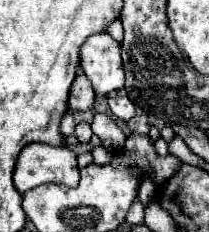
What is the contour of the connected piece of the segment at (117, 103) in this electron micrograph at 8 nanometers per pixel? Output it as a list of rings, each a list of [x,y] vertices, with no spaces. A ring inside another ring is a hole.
[[[110,94],[108,104],[112,104],[112,114],[120,120],[130,120],[134,116],[134,104],[128,100],[128,96]]]

